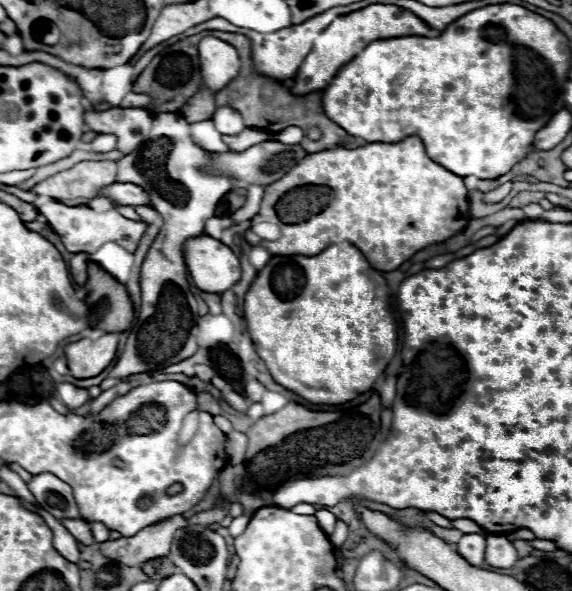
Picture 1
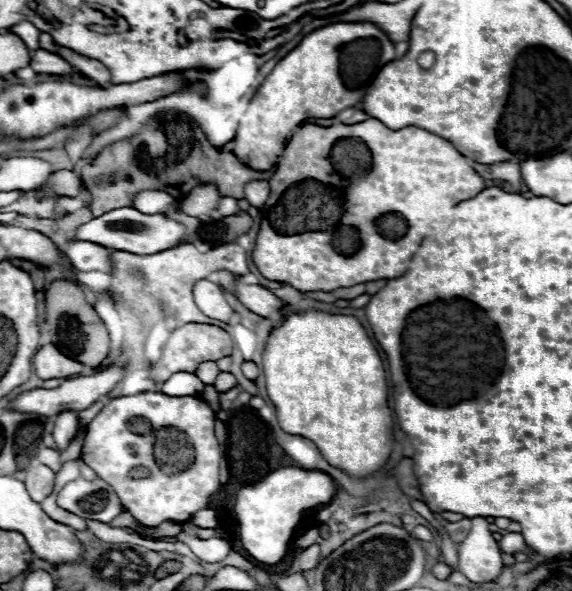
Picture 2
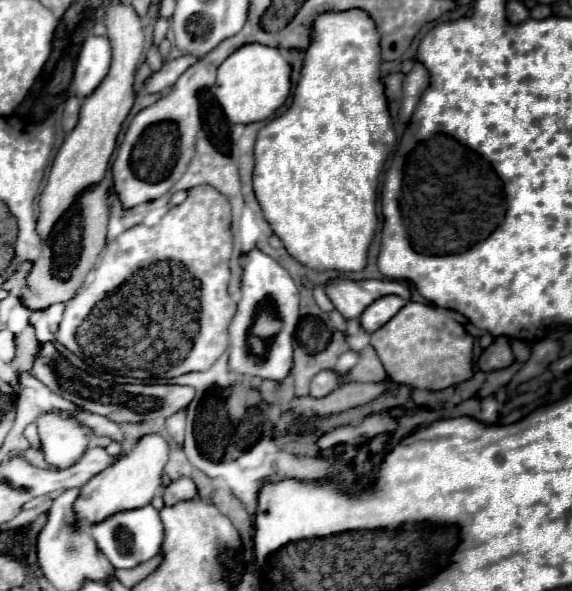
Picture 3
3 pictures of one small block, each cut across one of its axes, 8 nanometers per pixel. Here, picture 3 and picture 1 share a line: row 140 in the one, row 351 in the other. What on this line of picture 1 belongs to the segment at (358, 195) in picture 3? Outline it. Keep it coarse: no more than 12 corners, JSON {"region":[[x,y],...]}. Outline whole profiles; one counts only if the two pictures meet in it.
{"region":[[350,244],[274,256],[244,316],[310,404],[372,390],[388,284]]}

